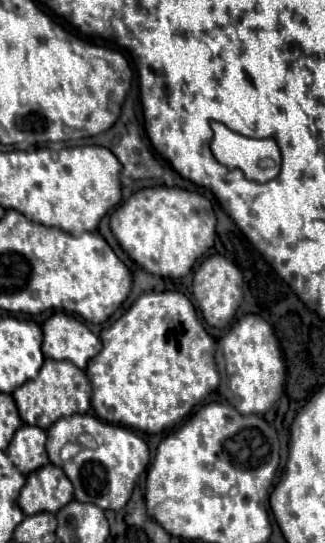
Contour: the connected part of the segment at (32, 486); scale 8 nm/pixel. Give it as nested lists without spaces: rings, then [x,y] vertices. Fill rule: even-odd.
[[[45,465],[35,473],[27,475],[27,483],[21,489],[19,505],[25,515],[31,513],[57,513],[63,505],[73,499],[71,481],[57,465]]]

